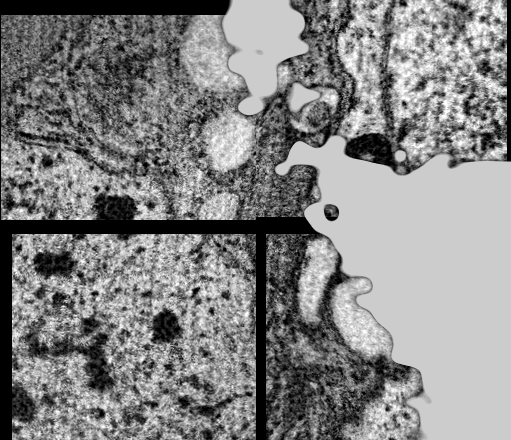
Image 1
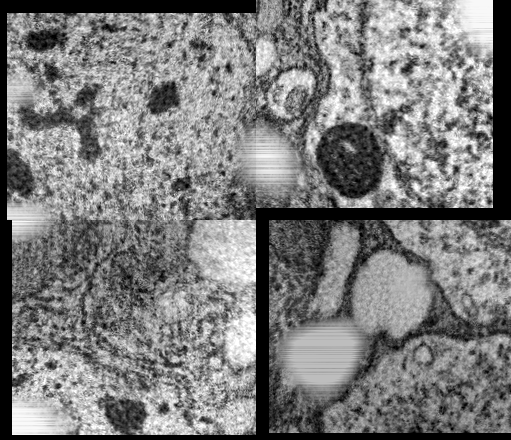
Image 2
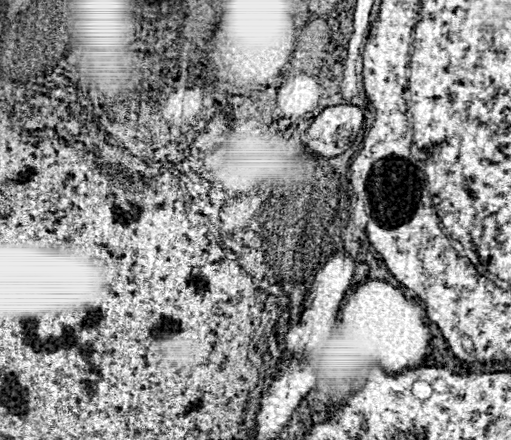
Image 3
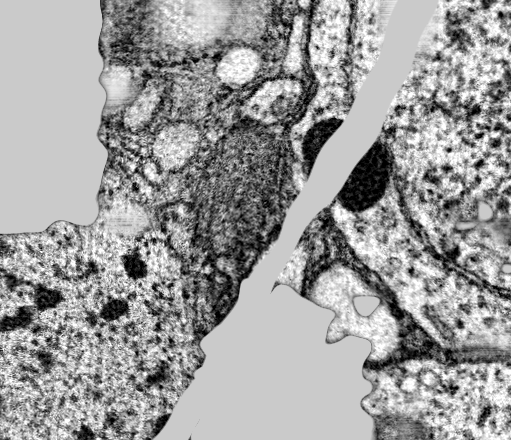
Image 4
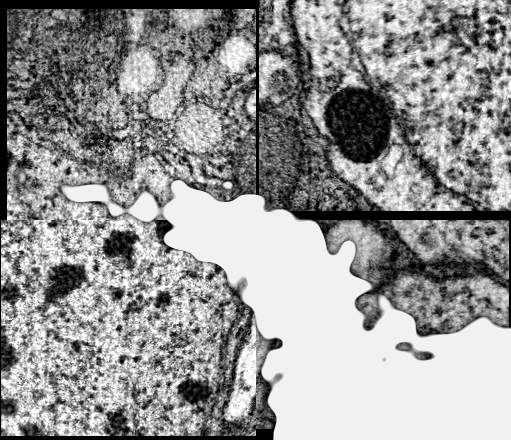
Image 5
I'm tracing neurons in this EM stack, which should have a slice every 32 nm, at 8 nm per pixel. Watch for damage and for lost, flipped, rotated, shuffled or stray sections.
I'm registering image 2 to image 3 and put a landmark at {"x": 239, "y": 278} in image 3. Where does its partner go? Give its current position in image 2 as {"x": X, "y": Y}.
{"x": 239, "y": 43}

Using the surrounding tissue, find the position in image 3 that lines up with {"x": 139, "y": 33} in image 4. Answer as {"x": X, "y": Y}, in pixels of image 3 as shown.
{"x": 213, "y": 61}

